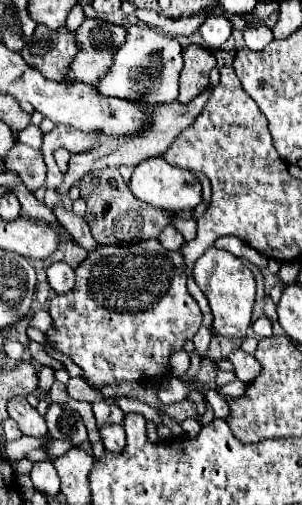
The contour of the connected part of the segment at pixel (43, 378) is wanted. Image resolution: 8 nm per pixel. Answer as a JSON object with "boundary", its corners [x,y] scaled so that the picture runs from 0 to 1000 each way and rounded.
{"boundary":[[[136,727],[136,735],[129,735],[129,778],[156,778],[162,770],[169,770],[169,762],[175,762],[175,731],[162,731],[162,727]]]}

